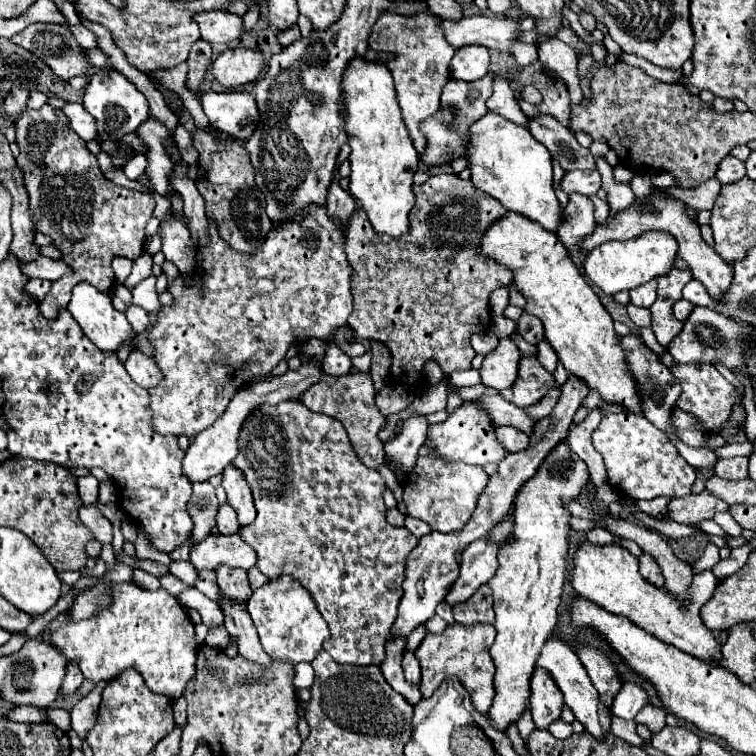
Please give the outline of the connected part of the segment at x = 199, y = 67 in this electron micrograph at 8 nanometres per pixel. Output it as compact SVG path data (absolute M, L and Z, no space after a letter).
M197 40L189 52L189 58L187 58L187 66L189 66L189 74L187 74L187 88L199 96L199 86L201 82L205 80L205 74L213 62L213 50L211 50L211 44L207 40Z

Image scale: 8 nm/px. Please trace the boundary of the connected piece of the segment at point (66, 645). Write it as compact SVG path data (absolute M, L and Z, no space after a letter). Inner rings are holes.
M137 584L119 586L111 610L103 610L103 614L95 614L95 618L83 622L59 622L57 616L41 632L41 638L51 644L53 636L57 636L55 646L65 658L79 662L83 676L95 684L113 682L123 670L133 668L153 692L177 700L195 674L195 628L177 598L165 588L151 592Z

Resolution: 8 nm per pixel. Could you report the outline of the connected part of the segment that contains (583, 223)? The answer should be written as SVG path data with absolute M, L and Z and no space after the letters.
M569 194L569 204L565 206L565 220L563 226L559 226L557 236L569 248L571 252L579 250L579 240L595 228L593 220L593 204L583 194Z

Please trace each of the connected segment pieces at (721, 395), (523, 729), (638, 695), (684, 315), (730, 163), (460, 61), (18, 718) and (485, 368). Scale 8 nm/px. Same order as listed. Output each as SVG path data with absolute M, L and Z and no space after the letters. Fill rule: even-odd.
M675 364L675 370L671 370L671 372L681 382L681 388L683 388L683 392L677 400L677 406L699 416L701 430L711 432L717 426L725 424L731 414L731 406L743 403L743 396L737 396L735 388L717 372L715 366L705 366L705 364L703 366L679 366L679 364Z
M525 708L525 710L523 710L523 714L519 716L517 728L519 728L519 732L521 732L521 738L523 738L523 740L527 740L527 736L529 736L529 734L531 734L531 730L535 728L533 718L531 718L531 710L529 710L529 708Z
M627 682L621 692L617 694L617 698L613 700L613 706L611 706L611 712L619 718L625 718L625 720L633 720L635 714L645 706L649 704L649 694L643 690L641 684L635 684L635 682Z
M681 298L681 300L673 306L673 314L675 314L675 318L677 318L677 320L685 322L685 320L689 318L689 314L693 312L693 308L695 308L695 306L693 306L691 302L687 302L687 300L683 300L683 298Z
M731 154L725 156L721 162L719 162L719 168L717 168L717 174L715 178L721 182L721 184L731 184L731 182L737 182L745 176L745 162L733 158Z
M465 46L457 50L451 60L451 76L463 82L475 82L489 72L489 48L485 46Z
M17 706L11 710L5 710L5 718L13 722L45 722L45 710L37 706Z
M509 338L501 340L499 346L485 356L483 366L479 370L483 386L499 392L505 388L511 388L511 384L517 378L519 358L521 358L521 352L517 352L517 346Z

